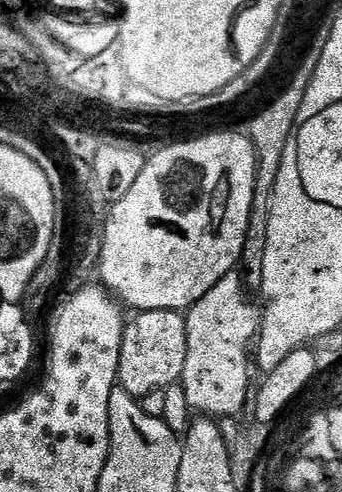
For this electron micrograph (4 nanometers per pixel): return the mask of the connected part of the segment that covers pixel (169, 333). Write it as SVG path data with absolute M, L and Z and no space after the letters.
M150 309L147 312L138 312L132 322L124 326L121 355L118 359L118 384L120 388L134 397L142 398L152 394L155 390L166 390L182 380L185 369L185 358L188 355L188 333L186 316L180 310Z

